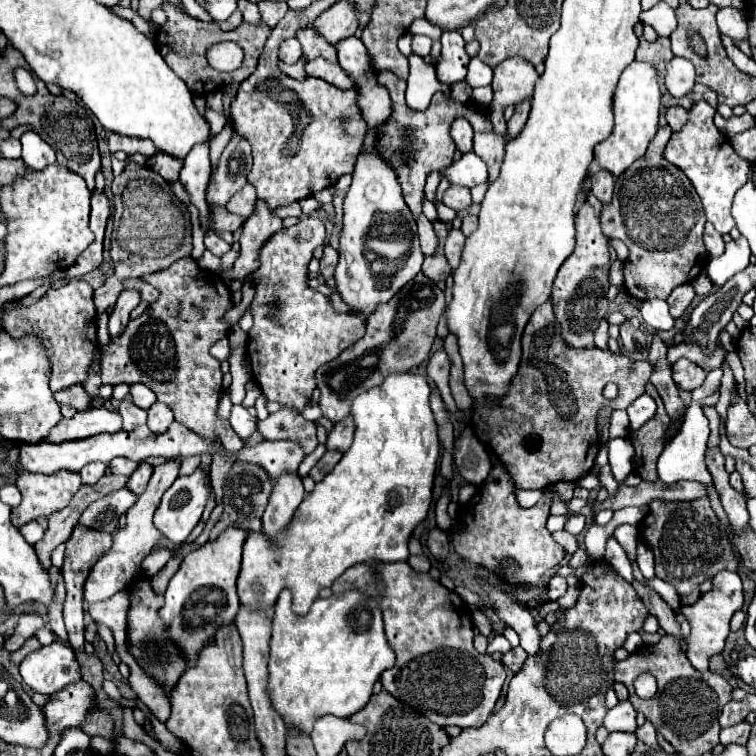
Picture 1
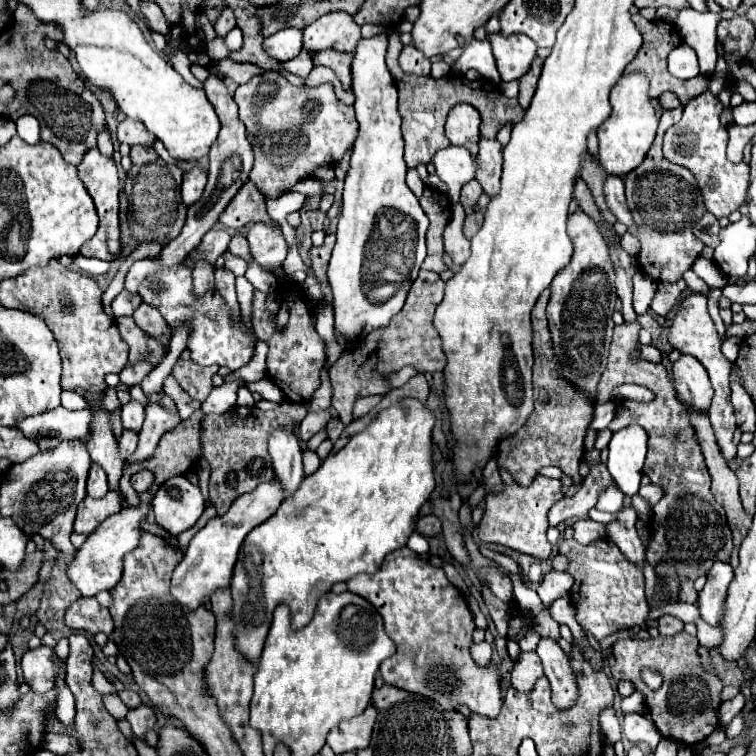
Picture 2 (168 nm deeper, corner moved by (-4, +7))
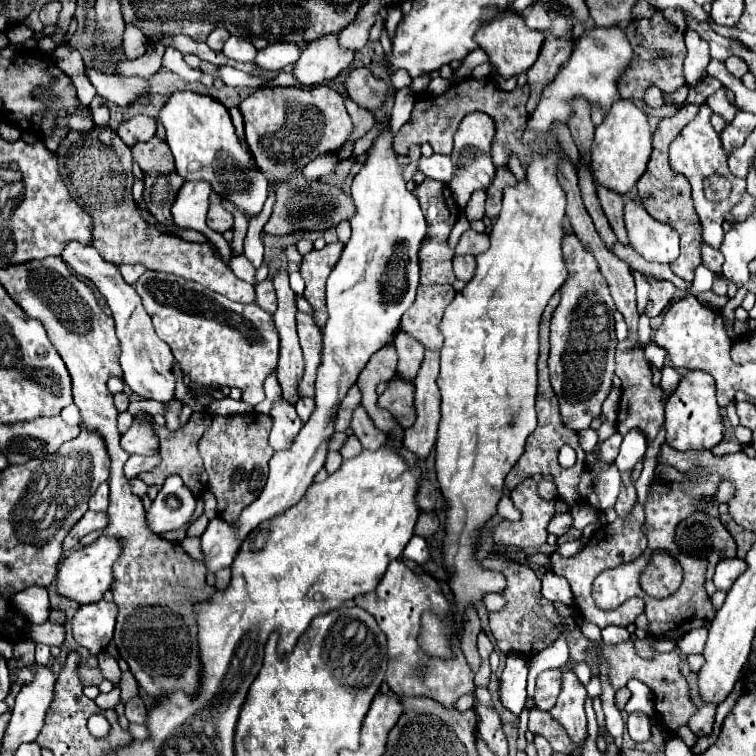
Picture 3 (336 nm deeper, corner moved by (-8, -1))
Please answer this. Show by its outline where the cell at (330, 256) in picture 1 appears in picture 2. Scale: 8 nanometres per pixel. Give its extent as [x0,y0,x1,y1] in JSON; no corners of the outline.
[309,233,335,305]

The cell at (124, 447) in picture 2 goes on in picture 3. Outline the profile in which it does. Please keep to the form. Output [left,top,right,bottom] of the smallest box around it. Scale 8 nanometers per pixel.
[121,413,159,455]

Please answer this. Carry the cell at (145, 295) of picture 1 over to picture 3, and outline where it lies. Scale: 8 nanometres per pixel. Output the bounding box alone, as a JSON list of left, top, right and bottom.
[133,271,279,405]

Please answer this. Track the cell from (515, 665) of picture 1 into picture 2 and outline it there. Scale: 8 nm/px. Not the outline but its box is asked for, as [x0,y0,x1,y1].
[511,651,543,691]

